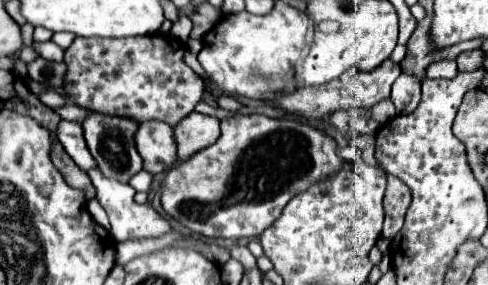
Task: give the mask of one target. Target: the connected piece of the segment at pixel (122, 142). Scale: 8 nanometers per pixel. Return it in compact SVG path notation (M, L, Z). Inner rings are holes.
M89 111L87 119L83 121L83 131L85 131L85 141L87 147L97 163L97 167L103 171L103 175L121 179L127 183L137 171L141 171L141 155L135 149L135 133L137 133L139 123L133 119L123 119L121 115L101 115L95 111Z

